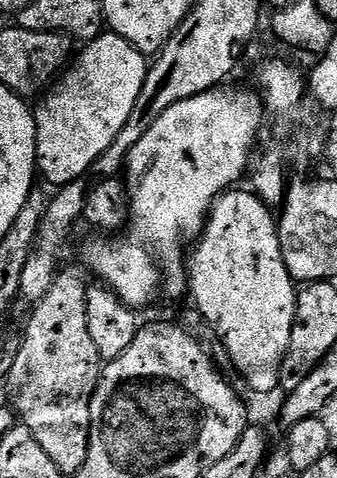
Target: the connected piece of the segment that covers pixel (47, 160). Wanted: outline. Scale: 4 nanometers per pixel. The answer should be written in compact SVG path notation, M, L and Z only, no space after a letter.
M101 33L97 39L87 40L81 47L84 48L81 49L76 64L72 68L69 66L59 76L55 86L39 100L41 103L34 107L36 171L39 178L41 175L46 182L56 183L55 185L81 180L84 177L82 175L84 173L86 175L96 163L96 158L110 149L114 137L118 137L118 133L122 131L122 125L126 125L130 113L134 113L138 93L142 93L142 85L146 81L146 73L150 66L146 56L138 49L134 49L130 41L111 33Z

